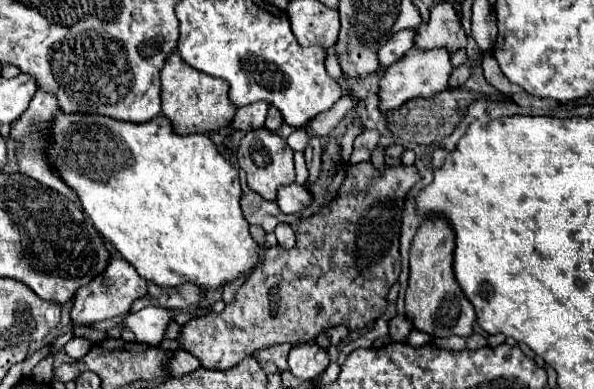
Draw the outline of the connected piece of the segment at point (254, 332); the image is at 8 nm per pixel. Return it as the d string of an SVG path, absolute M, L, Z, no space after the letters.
M372 162L350 164L336 198L320 212L300 220L296 230L296 246L292 250L282 250L280 246L268 248L262 264L246 278L234 302L228 304L222 314L192 318L182 326L176 338L182 350L196 356L202 368L230 370L244 358L254 356L258 350L284 342L304 344L314 340L330 326L346 326L348 330L356 332L378 320L388 306L386 294L400 274L398 238L404 196L418 180L420 176L412 166L394 166L376 172Z

